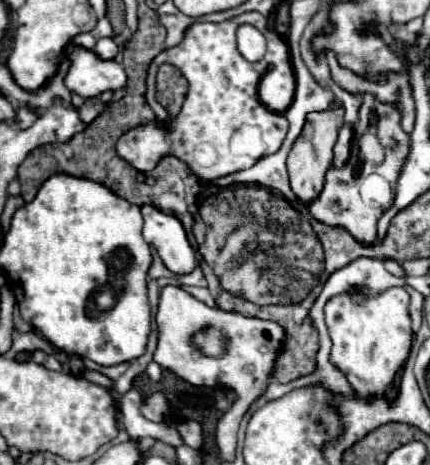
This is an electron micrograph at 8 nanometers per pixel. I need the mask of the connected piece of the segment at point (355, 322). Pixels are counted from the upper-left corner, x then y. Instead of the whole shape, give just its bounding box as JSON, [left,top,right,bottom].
[326,288,410,396]

